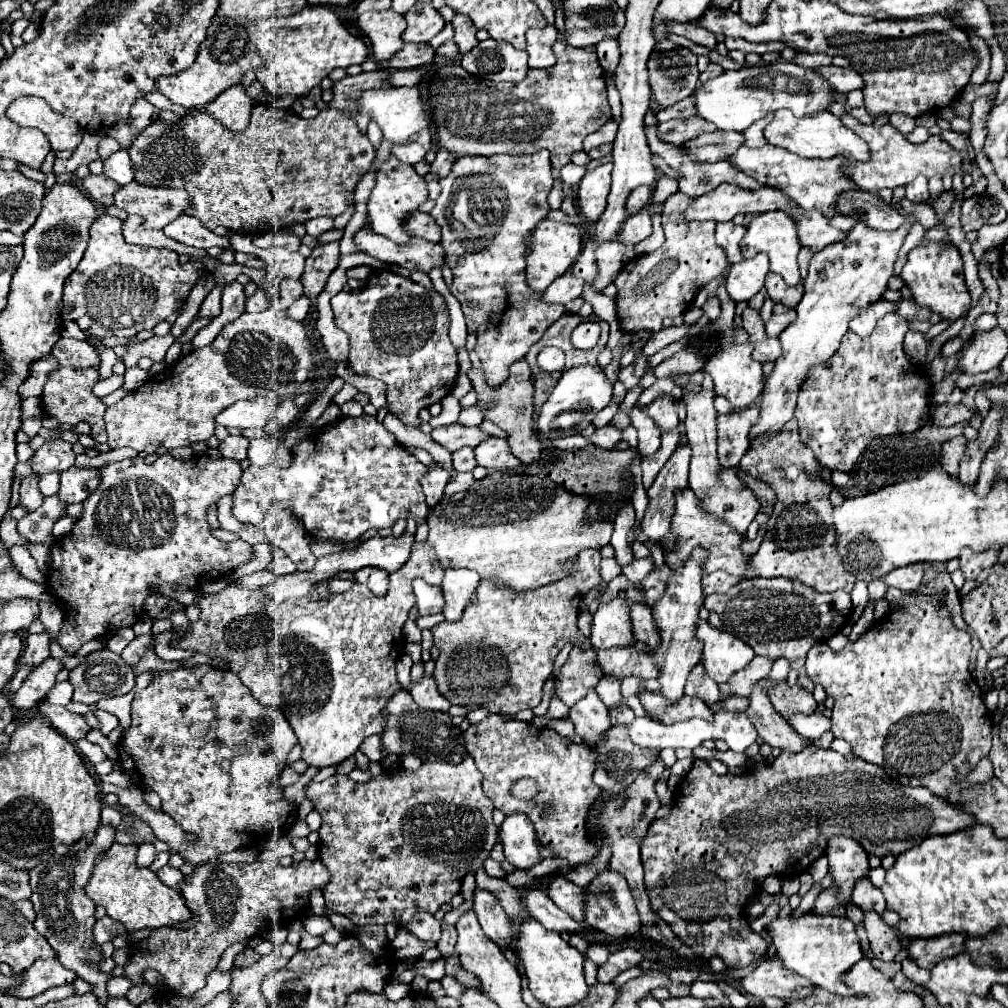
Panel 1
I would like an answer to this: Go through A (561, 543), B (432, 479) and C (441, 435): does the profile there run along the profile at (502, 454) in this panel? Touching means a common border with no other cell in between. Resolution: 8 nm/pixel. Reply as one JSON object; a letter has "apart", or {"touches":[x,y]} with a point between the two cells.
{"A":{"touches":[501,470]},"B":"apart","C":{"touches":[482,441]}}

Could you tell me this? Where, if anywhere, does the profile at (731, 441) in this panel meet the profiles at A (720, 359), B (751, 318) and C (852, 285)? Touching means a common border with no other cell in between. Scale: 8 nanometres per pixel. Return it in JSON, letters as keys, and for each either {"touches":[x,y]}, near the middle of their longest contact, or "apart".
{"A":{"touches":[746,407]},"B":"apart","C":{"touches":[754,423]}}

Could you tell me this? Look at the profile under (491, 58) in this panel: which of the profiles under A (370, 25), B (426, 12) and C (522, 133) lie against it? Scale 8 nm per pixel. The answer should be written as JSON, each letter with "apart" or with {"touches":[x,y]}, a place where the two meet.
{"A":"apart","B":"apart","C":{"touches":[490,79]}}

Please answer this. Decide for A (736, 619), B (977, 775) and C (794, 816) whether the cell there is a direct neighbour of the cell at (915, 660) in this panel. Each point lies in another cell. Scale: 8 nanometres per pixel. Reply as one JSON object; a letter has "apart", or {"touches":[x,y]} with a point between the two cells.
{"A":{"touches":[805,658]},"B":{"touches":[975,766]},"C":{"touches":[897,780]}}

